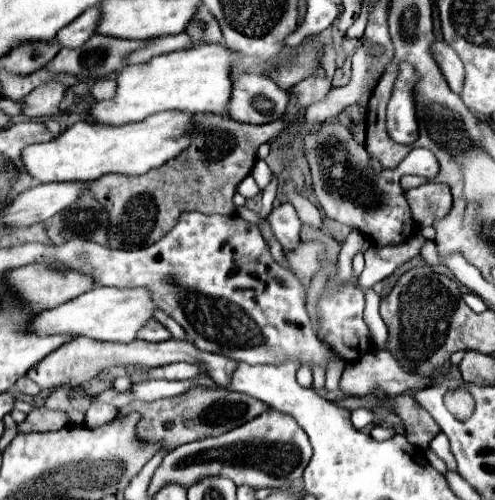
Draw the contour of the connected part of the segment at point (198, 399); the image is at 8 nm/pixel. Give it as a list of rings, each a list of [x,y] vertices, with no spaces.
[[[196,385],[196,387],[188,389],[188,393],[176,395],[176,397],[150,401],[150,403],[132,401],[120,409],[118,419],[126,417],[128,413],[134,413],[134,411],[140,413],[142,417],[140,417],[140,425],[136,425],[136,437],[140,437],[140,441],[164,441],[164,445],[160,449],[172,451],[190,441],[200,441],[206,437],[228,433],[228,431],[244,425],[246,421],[254,419],[256,415],[260,415],[266,409],[268,409],[266,403],[262,403],[260,399],[248,397],[246,393]]]

